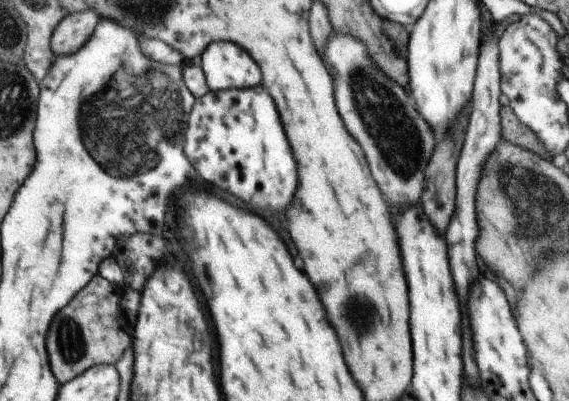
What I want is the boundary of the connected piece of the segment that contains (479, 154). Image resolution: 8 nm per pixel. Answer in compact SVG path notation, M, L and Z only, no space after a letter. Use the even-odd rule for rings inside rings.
M490 21L490 26L485 27L482 46L478 53L478 71L474 79L474 95L470 99L471 115L467 123L467 131L463 147L459 153L457 167L455 169L455 206L451 215L448 229L446 229L446 247L448 247L448 263L452 271L452 279L456 285L458 301L460 301L460 313L462 313L462 367L463 375L466 375L470 385L478 383L478 371L472 359L472 341L470 341L470 331L468 331L468 321L466 321L466 307L464 307L464 297L468 291L468 285L476 277L476 257L474 257L474 239L476 239L478 226L475 218L475 191L480 177L480 172L484 160L493 152L494 147L501 139L501 125L499 120L498 97L500 97L499 88L499 51L497 48L497 35L504 24Z

